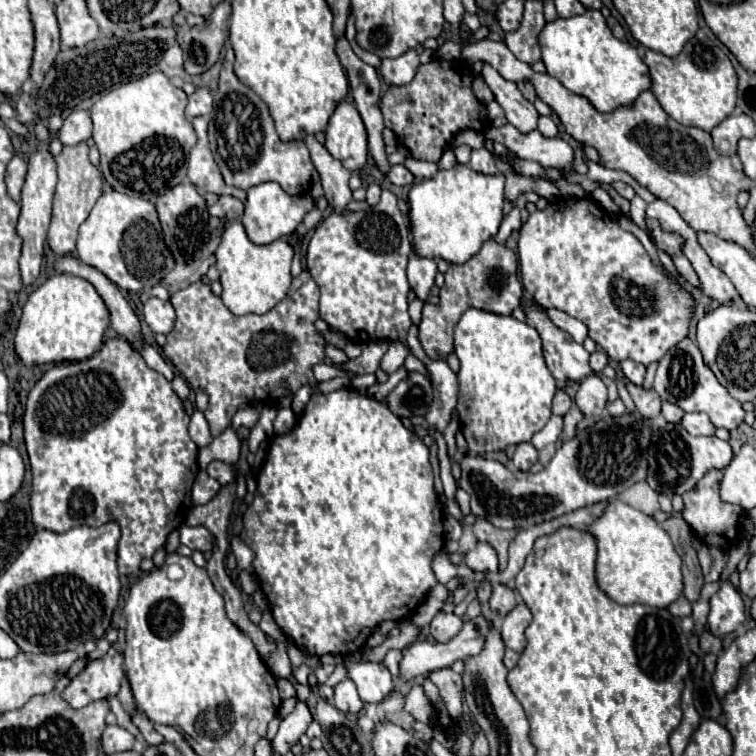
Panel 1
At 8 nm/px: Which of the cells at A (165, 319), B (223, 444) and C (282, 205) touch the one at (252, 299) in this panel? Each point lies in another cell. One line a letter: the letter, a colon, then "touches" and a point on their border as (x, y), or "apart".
A: apart
B: apart
C: touches (256, 243)

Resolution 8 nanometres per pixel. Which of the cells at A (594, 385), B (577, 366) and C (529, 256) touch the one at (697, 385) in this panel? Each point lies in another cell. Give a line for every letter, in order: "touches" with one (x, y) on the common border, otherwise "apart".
A: apart
B: apart
C: touches (672, 347)

